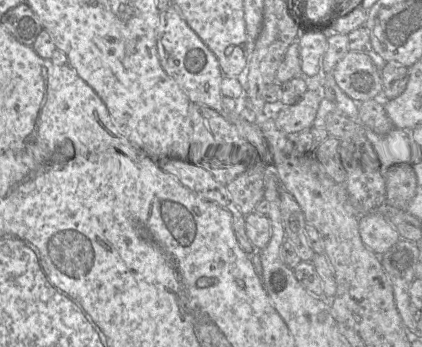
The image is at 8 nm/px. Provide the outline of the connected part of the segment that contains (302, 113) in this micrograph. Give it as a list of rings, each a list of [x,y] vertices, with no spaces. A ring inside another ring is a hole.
[[[307,90],[298,102],[275,115],[276,128],[293,139],[315,130],[321,100],[319,92]]]

